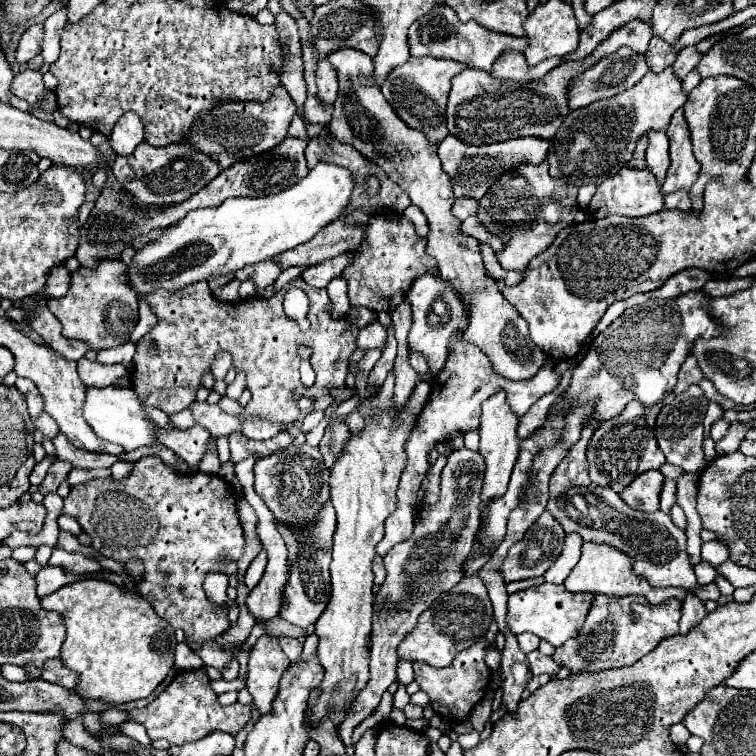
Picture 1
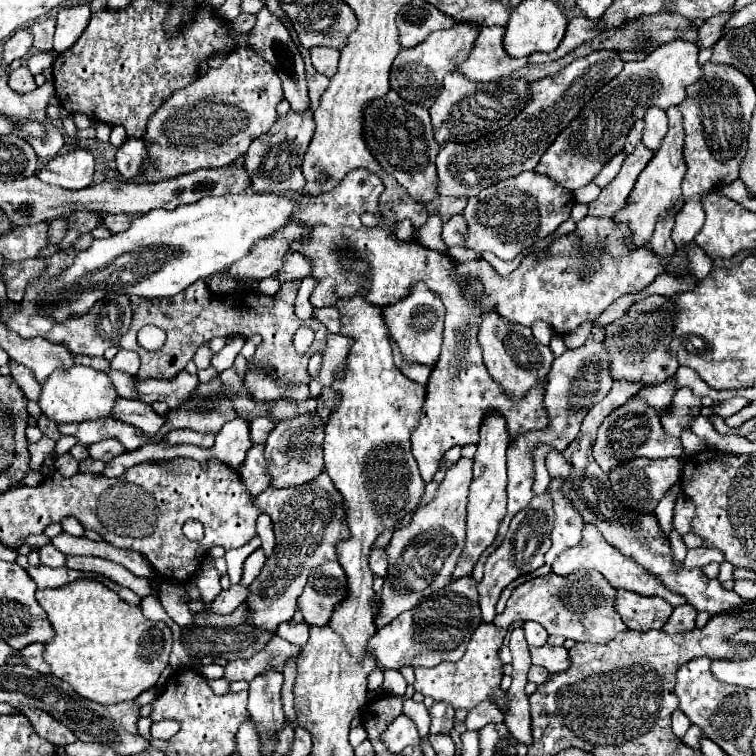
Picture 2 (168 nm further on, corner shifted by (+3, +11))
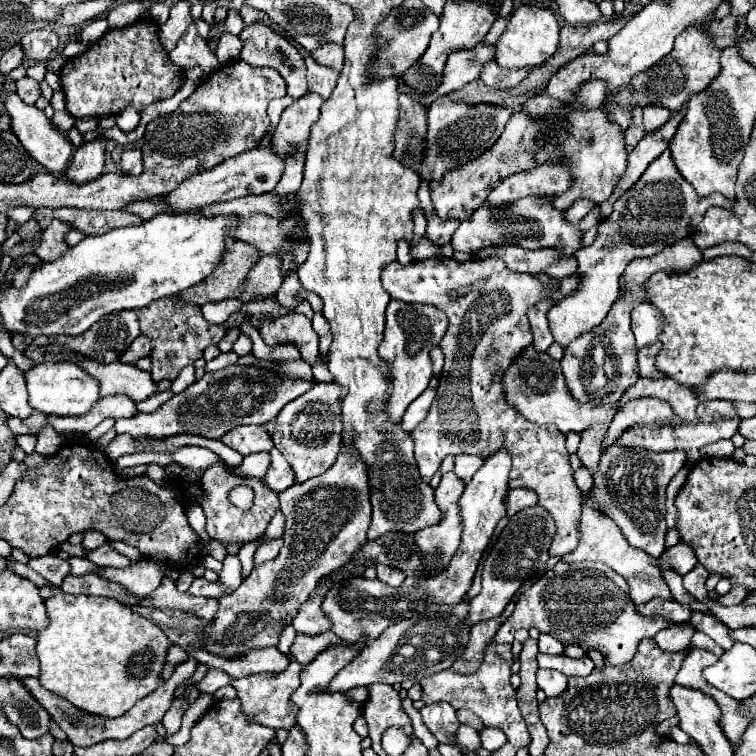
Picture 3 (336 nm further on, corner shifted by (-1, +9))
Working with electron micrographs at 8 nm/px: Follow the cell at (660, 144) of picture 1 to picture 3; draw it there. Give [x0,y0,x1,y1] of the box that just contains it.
[644,107,670,133]

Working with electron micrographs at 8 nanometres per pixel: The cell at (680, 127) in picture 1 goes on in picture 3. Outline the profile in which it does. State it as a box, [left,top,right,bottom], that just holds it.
[548,149,736,345]

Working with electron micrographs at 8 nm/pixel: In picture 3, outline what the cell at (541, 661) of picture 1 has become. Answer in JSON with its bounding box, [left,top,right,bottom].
[538,653,594,677]

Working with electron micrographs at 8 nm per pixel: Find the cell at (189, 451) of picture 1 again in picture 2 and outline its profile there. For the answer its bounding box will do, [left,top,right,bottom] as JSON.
[110,397,164,437]

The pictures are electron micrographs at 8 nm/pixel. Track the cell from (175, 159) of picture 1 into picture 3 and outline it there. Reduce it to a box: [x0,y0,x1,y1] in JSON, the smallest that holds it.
[120,149,142,175]

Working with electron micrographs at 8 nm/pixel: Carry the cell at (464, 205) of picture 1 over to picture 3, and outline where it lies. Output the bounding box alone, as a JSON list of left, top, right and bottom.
[424,209,460,245]

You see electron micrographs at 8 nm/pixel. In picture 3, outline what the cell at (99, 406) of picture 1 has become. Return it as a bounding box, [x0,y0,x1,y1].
[26,363,100,417]

